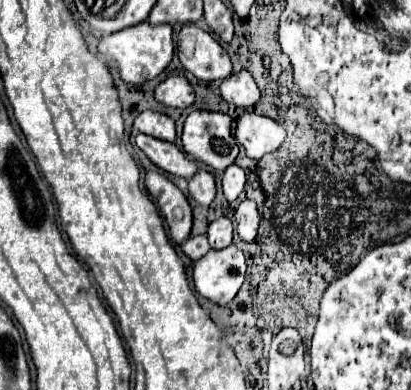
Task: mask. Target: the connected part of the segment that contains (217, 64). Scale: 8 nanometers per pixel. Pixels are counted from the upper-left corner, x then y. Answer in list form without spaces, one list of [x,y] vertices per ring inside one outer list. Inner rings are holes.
[[[184,25],[178,33],[178,59],[186,71],[202,81],[226,79],[232,73],[228,53],[196,25]]]

